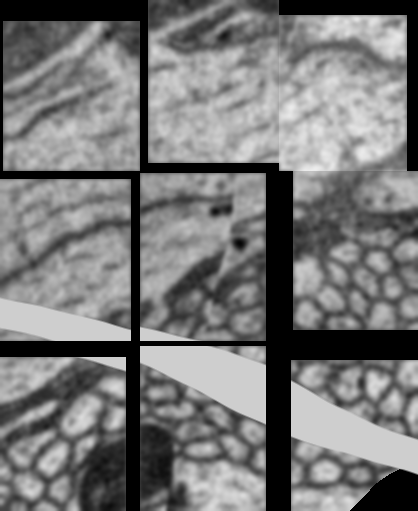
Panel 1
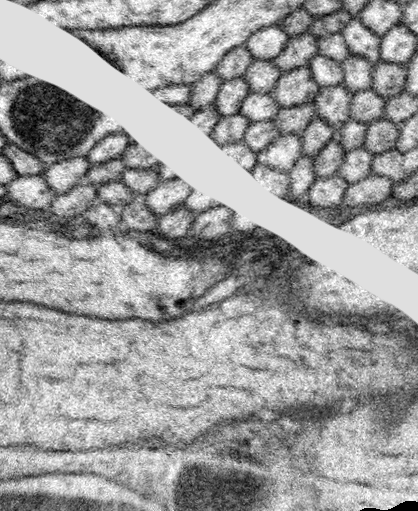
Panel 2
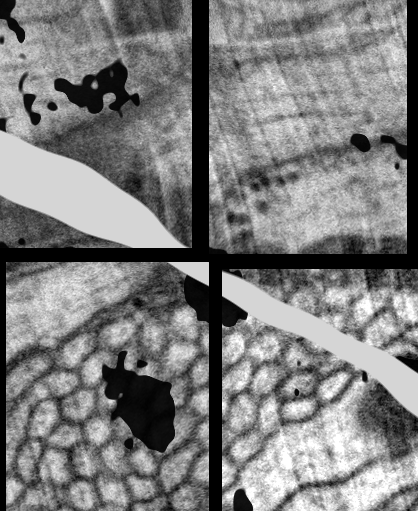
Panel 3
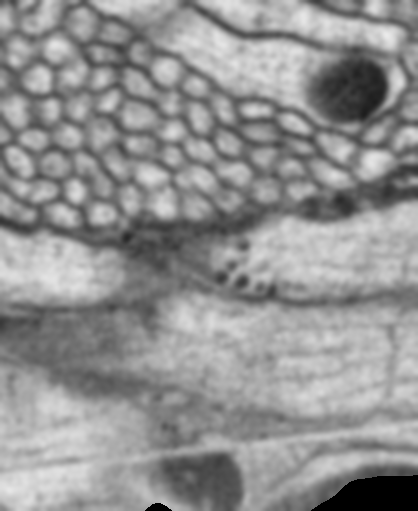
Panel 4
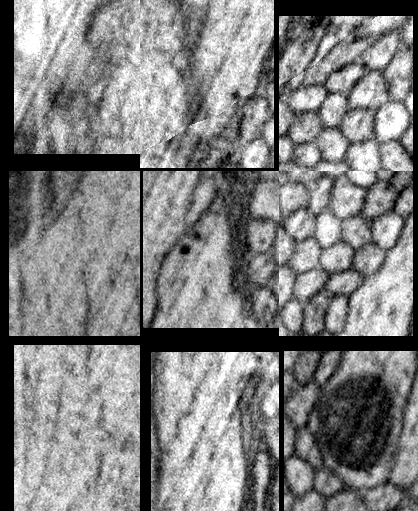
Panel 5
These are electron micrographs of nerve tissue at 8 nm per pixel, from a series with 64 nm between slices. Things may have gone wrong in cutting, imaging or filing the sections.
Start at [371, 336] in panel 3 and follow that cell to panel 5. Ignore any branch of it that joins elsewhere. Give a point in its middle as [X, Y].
[296, 408]

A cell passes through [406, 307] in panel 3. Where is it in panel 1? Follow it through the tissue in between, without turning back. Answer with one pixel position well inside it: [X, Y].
[83, 414]

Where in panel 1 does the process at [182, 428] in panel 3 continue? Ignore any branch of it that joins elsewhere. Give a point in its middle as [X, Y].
[346, 384]

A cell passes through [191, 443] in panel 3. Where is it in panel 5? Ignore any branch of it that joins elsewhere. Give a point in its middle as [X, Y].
[380, 195]

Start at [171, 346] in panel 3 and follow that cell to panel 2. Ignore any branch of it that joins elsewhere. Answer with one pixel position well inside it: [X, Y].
[285, 151]

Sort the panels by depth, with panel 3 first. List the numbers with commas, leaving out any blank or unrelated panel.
3, 4, 2, 5, 1

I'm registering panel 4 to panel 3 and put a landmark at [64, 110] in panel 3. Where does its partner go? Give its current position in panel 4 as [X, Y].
[101, 402]

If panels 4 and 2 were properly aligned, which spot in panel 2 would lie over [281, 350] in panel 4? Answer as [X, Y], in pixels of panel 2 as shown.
[128, 368]

